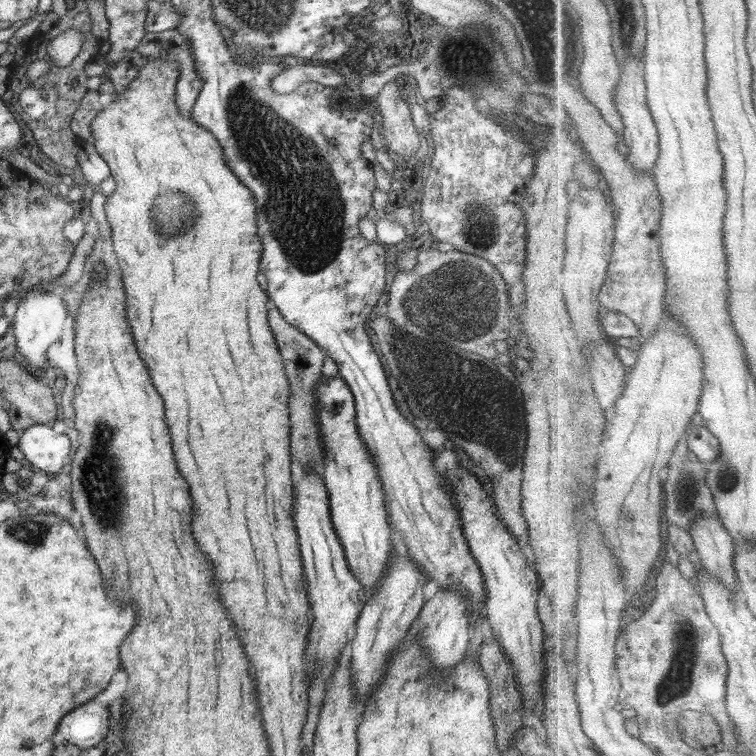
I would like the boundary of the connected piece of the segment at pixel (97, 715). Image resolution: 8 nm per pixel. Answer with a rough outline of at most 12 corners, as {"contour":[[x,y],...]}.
{"contour":[[88,701],[68,712],[51,738],[87,749],[103,743],[110,710]]}

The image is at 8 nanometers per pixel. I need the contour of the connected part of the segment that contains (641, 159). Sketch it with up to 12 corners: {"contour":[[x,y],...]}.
{"contour":[[645,54],[624,66],[617,103],[629,162],[654,171],[661,136]]}

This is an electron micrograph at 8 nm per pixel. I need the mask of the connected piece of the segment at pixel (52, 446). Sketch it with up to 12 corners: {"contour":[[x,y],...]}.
{"contour":[[26,427],[17,446],[33,470],[60,472],[70,437]]}

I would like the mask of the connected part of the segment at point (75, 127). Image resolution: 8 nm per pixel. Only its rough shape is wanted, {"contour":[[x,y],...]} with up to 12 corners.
{"contour":[[89,90],[73,112],[71,131],[93,142],[91,124],[104,109]]}

